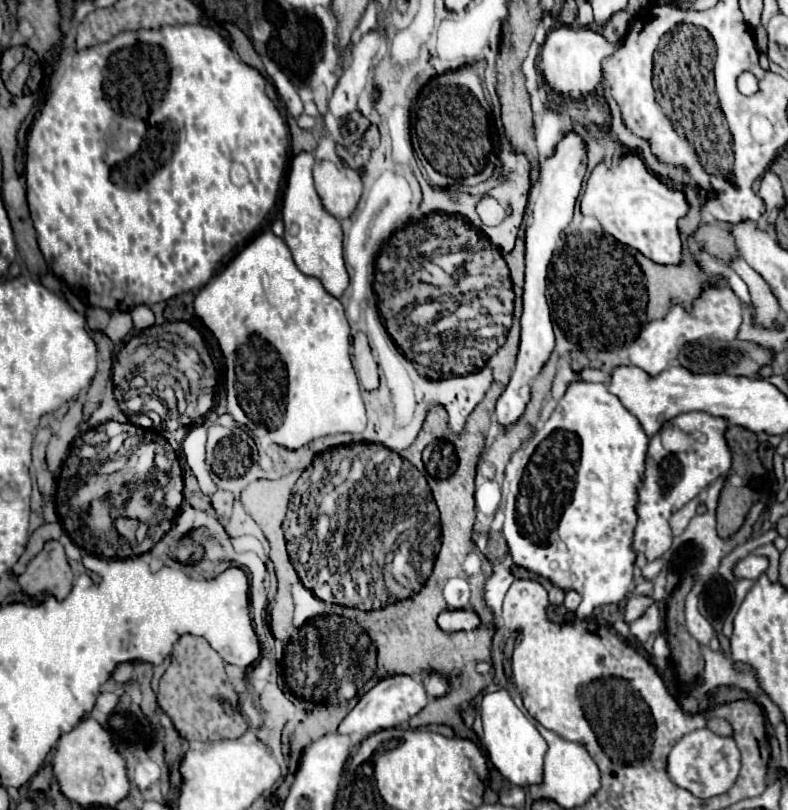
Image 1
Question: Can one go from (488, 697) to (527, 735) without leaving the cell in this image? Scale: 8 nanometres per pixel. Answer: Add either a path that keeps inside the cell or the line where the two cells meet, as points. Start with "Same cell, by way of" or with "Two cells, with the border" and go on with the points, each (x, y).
Same cell, by way of (512, 713)

